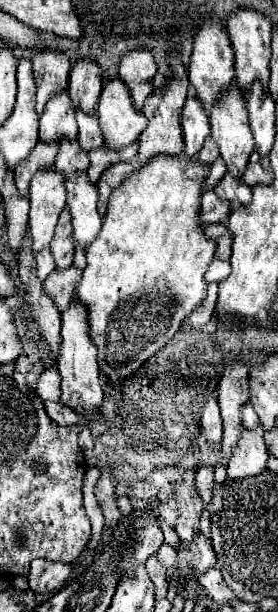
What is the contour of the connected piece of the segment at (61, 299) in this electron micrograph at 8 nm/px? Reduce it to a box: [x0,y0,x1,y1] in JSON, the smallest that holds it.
[44,266,82,312]

